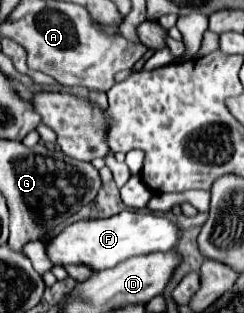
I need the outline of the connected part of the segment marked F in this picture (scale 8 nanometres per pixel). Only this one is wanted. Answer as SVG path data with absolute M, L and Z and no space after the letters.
M121 211L119 215L113 215L109 219L71 223L61 235L57 235L47 243L47 255L53 261L53 265L83 263L93 271L103 271L137 255L173 251L177 249L179 239L181 239L181 227L163 215Z

